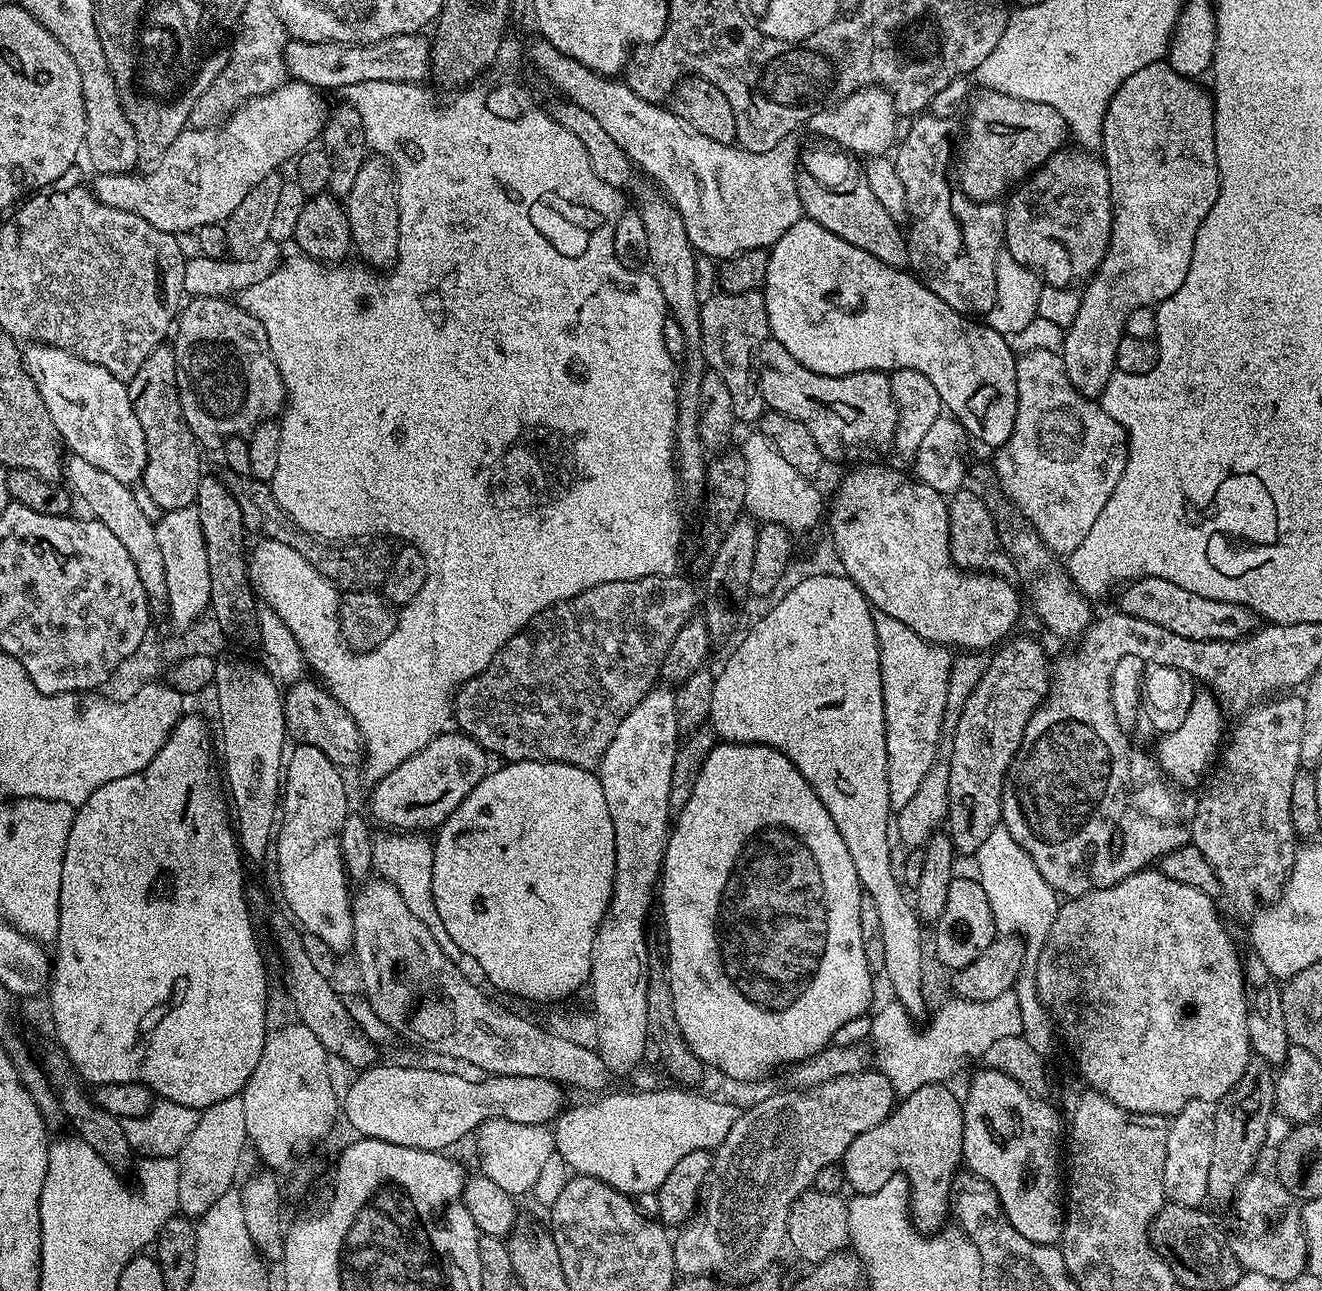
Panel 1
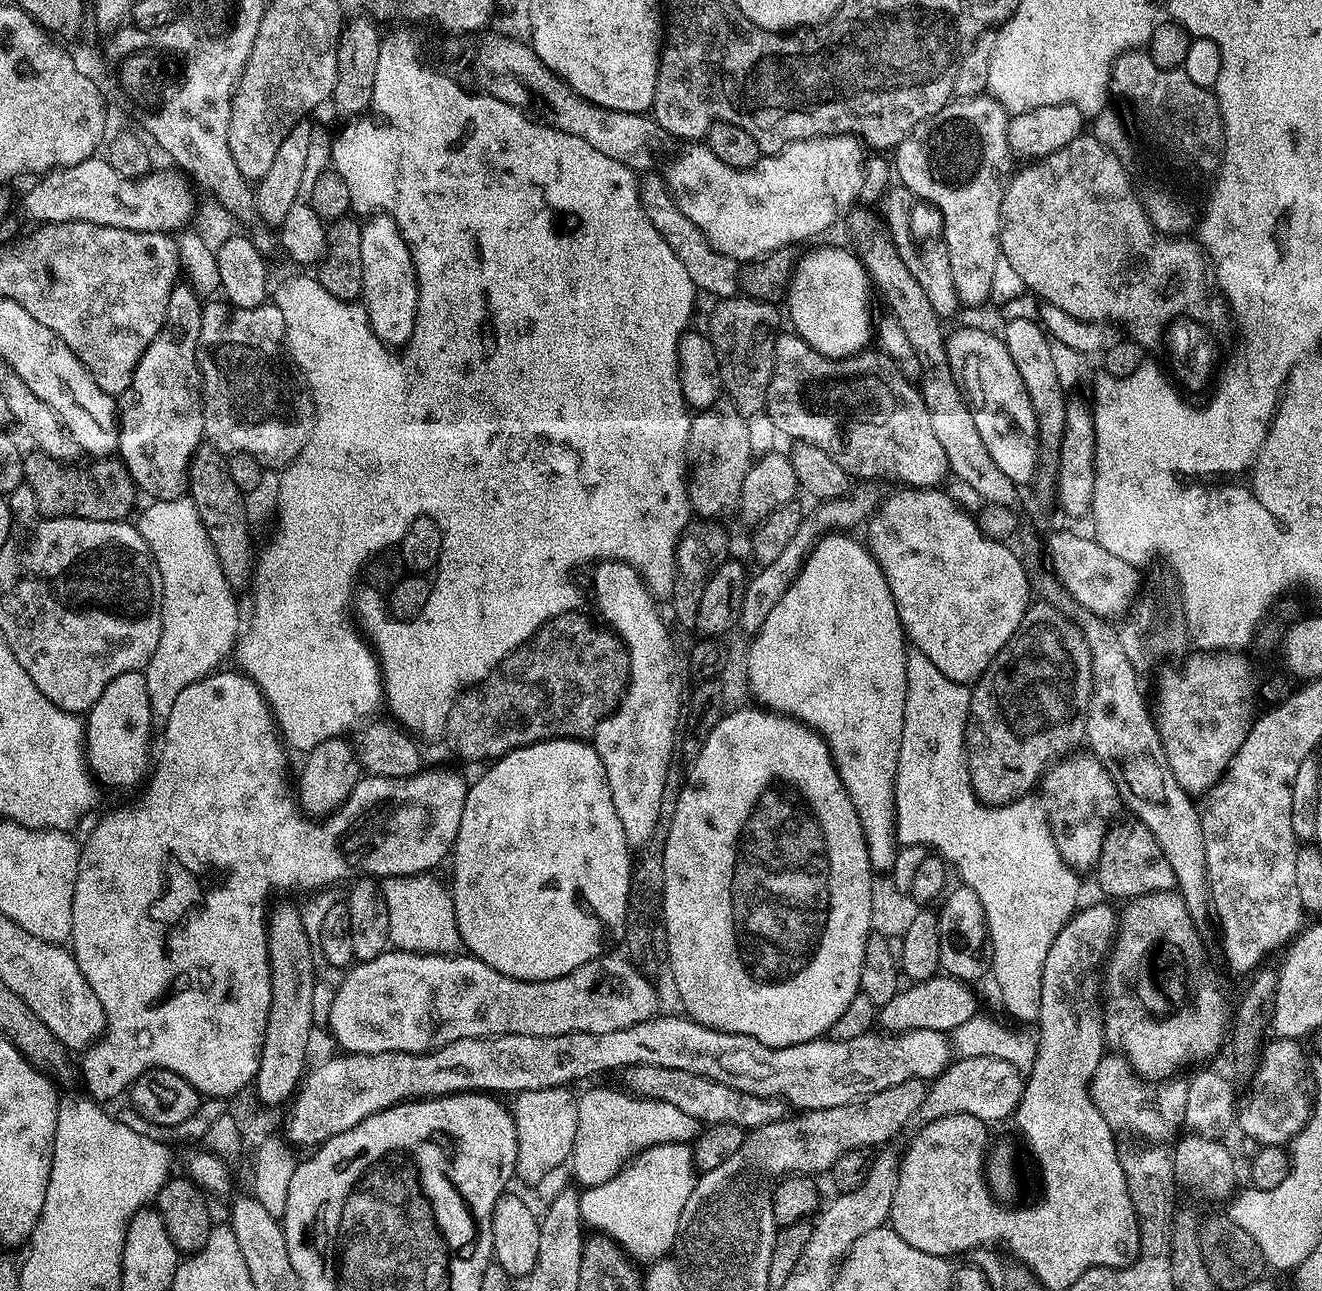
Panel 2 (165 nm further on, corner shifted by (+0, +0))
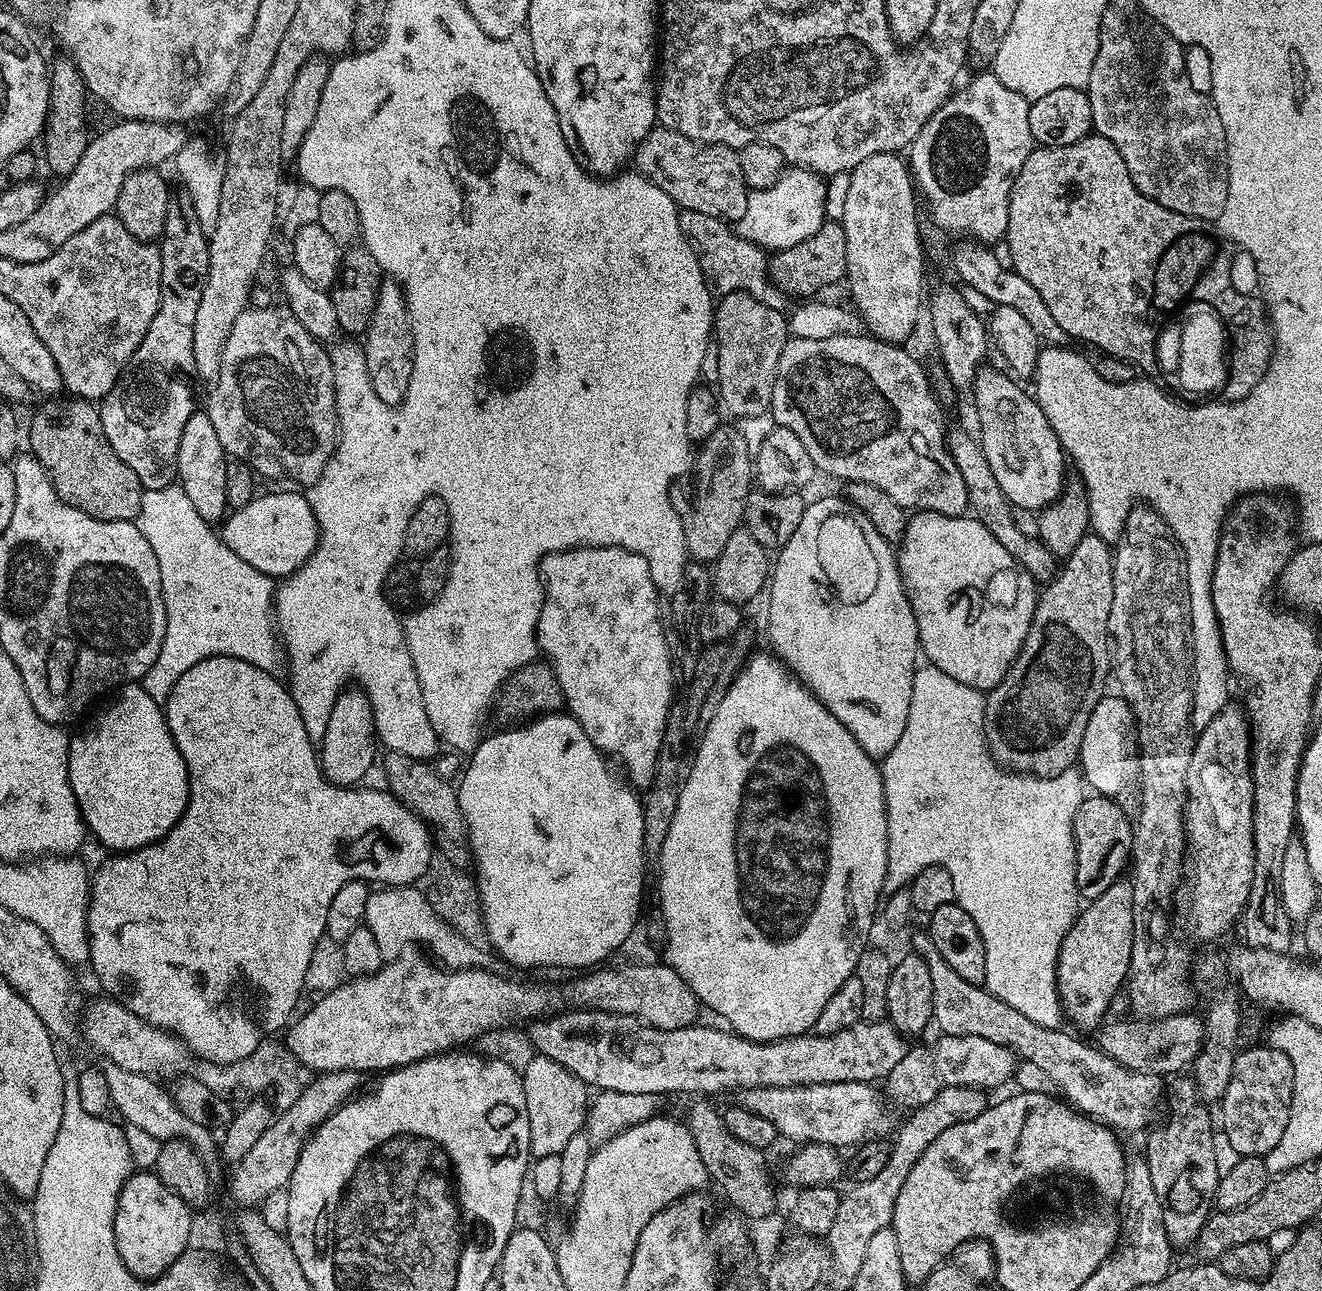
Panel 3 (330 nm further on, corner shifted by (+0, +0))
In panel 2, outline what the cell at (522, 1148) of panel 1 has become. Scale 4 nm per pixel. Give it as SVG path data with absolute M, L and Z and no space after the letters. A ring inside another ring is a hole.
M567 1087L563 1088L543 1088L542 1090L526 1090L515 1093L513 1104L510 1104L514 1130L516 1131L516 1142L518 1150L516 1154L516 1176L519 1179L534 1182L542 1178L542 1174L554 1170L554 1166L568 1164L574 1146L574 1134L578 1126L578 1106L577 1097L571 1096Z

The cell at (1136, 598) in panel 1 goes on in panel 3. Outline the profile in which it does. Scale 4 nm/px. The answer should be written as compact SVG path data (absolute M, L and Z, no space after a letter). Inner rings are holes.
M952 427L947 429L946 439L948 450L958 466L958 474L962 474L962 482L966 482L968 512L972 519L982 522L982 526L986 526L986 530L990 530L990 534L994 534L994 538L998 538L998 542L1002 542L1002 546L1006 546L1006 550L1010 550L1016 563L1024 571L1029 572L1033 580L1037 582L1051 581L1058 572L1057 557L1053 556L1051 550L1040 539L1035 536L1027 536L1025 532L1018 530L1018 526L1014 526L1012 505L1008 503L1006 494L1002 494L998 482L992 477L990 462L986 462L984 447L980 444L979 439L973 433L971 436L964 428Z

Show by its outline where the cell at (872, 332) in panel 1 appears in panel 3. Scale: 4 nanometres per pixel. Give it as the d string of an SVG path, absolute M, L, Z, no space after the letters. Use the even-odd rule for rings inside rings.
M980 366L976 371L976 378L972 381L972 398L974 401L974 409L976 408L976 420L980 423L980 432L978 431L978 439L982 447L984 447L984 453L986 454L986 462L990 462L990 470L992 471L992 477L998 482L998 486L1002 490L1002 494L1006 494L1008 503L1012 506L1022 506L1023 508L1030 508L1033 510L1043 510L1060 495L1064 484L1064 460L1066 464L1066 453L1060 446L1060 439L1054 434L1052 429L1052 423L1046 418L1046 414L1042 414L1040 409L1040 403L1035 400L1031 395L1028 396L1019 388L1020 385L1007 371L1002 370L999 372L996 368L986 368L986 366Z

